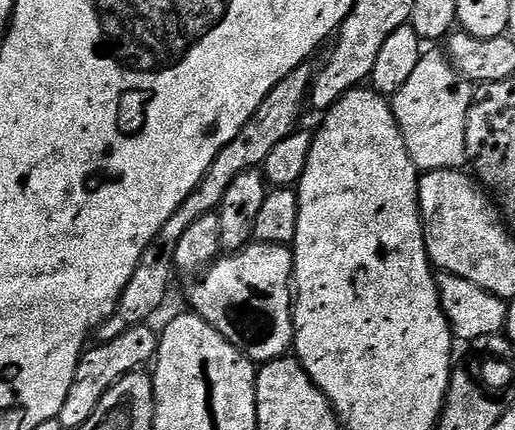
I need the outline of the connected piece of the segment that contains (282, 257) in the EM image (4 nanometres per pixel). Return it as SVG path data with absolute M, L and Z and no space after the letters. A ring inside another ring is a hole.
M251 241L240 250L215 259L201 272L198 281L190 291L193 314L208 321L255 364L281 359L293 348L294 253L289 246Z

